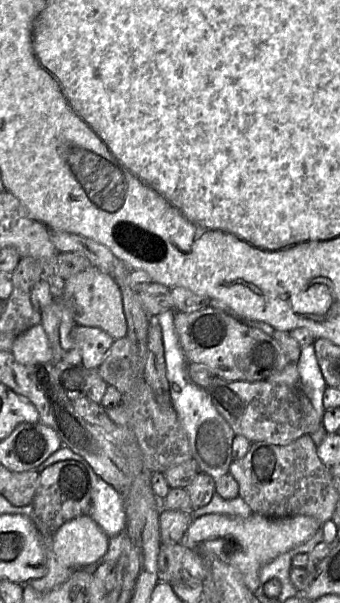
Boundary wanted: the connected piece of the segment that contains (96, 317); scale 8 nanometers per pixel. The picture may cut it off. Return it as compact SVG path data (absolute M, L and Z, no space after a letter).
M94 266L65 280L62 304L70 310L78 325L99 328L114 340L127 335L120 289L111 275Z

